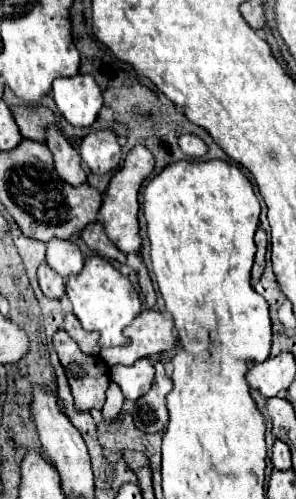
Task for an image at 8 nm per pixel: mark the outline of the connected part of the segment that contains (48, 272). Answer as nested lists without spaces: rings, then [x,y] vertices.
[[[46,261],[38,267],[38,281],[40,281],[40,289],[46,297],[62,299],[66,295],[64,293],[64,279]]]

